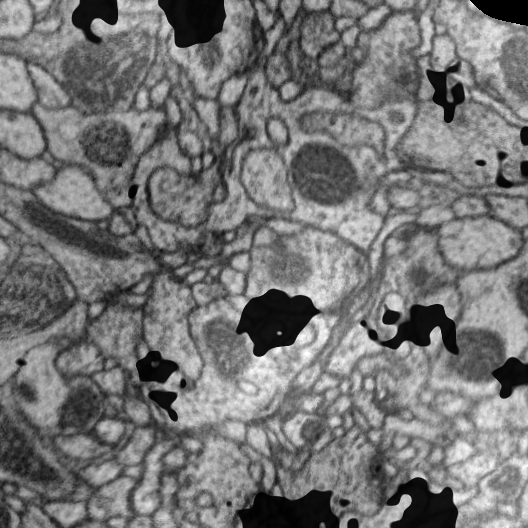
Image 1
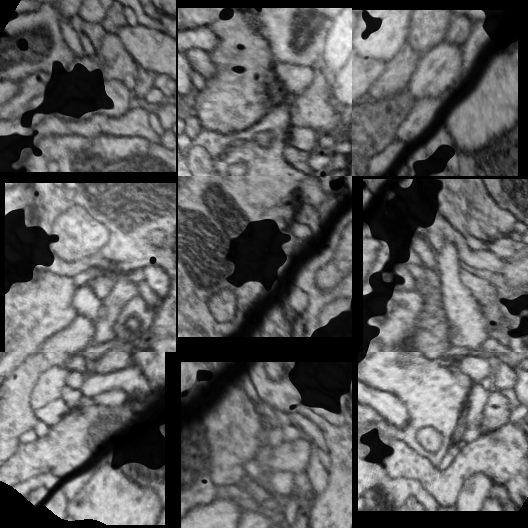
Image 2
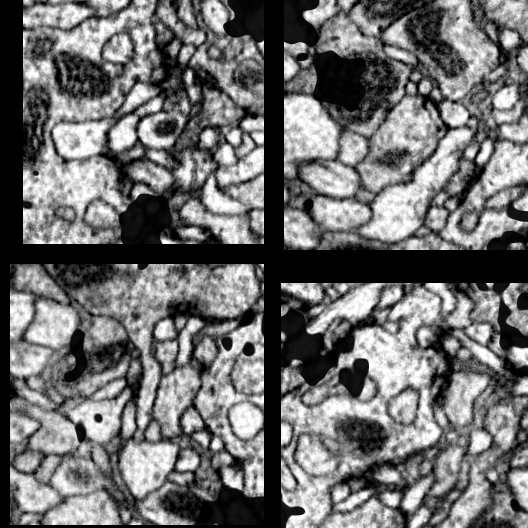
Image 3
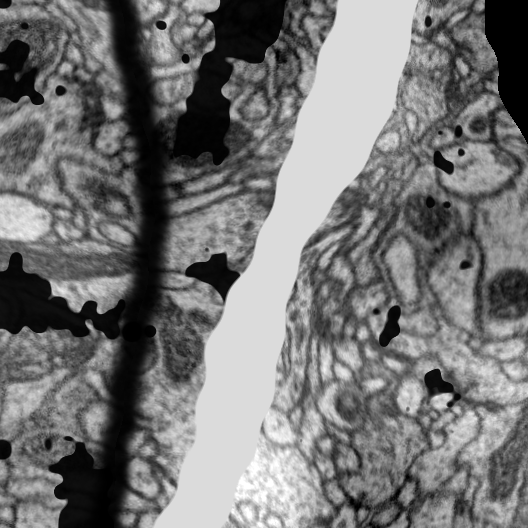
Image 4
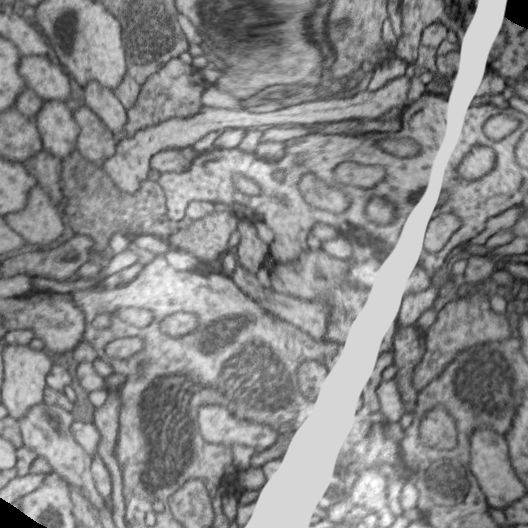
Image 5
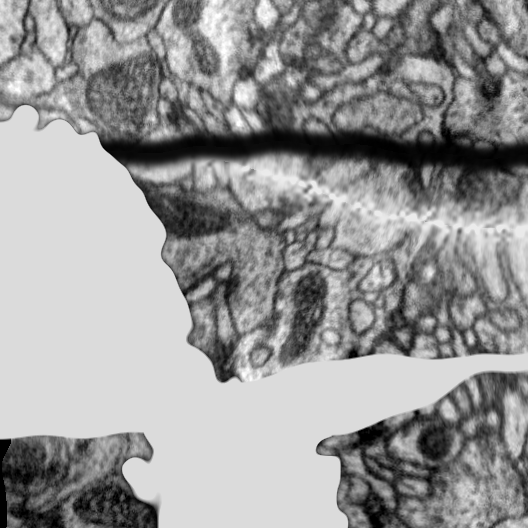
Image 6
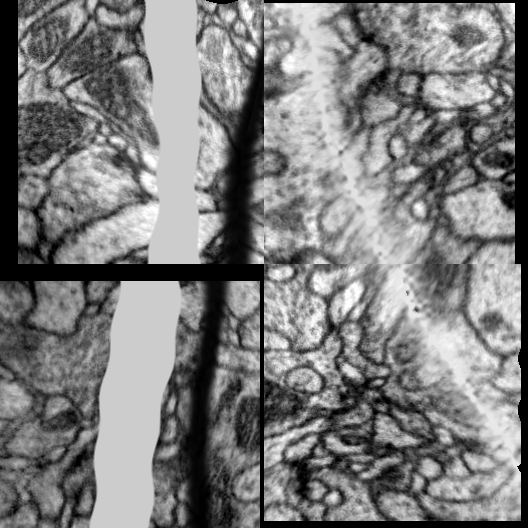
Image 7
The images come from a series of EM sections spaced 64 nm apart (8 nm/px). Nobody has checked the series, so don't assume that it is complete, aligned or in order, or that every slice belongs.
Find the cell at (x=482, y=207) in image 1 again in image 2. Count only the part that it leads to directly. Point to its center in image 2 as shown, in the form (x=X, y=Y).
(x=252, y=525)

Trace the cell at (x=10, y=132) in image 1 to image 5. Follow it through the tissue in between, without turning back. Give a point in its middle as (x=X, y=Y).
(x=113, y=115)

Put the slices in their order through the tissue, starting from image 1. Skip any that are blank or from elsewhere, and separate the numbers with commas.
1, 6, 4, 3, 7, 5, 2

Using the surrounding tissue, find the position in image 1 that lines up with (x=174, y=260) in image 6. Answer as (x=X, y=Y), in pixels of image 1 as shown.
(x=91, y=276)

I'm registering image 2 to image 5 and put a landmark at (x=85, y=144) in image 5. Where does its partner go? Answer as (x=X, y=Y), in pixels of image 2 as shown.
(x=425, y=106)

